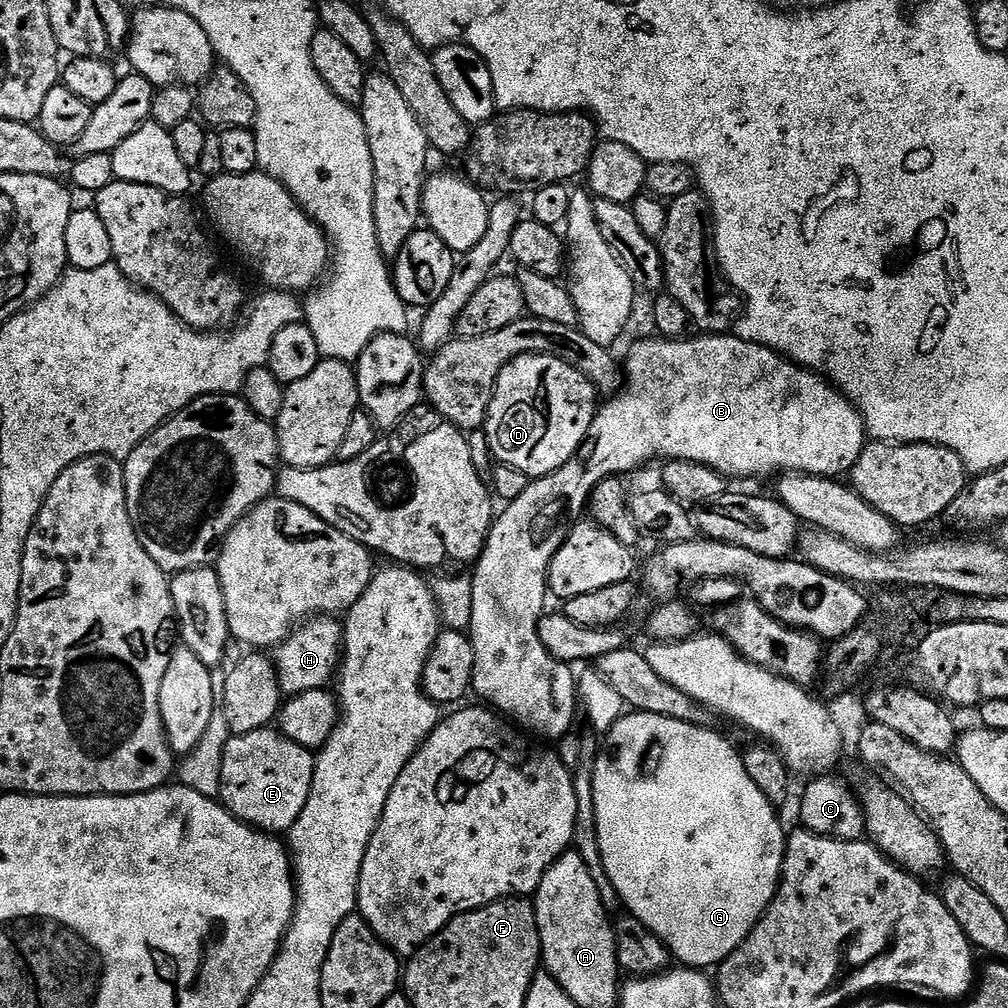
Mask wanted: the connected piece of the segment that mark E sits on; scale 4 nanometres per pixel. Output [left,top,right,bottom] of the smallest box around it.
[219,727,316,834]

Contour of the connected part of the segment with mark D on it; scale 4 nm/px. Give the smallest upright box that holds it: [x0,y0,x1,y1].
[486,356,598,478]

